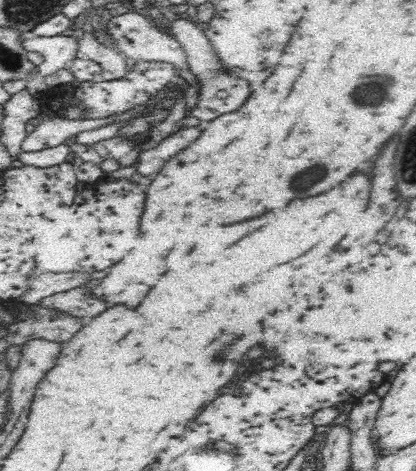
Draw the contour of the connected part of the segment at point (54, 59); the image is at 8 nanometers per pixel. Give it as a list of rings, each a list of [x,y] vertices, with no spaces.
[[[67,31],[61,36],[25,35],[24,48],[38,59],[36,71],[49,73],[52,70],[65,68],[76,57],[78,51],[78,35]]]

